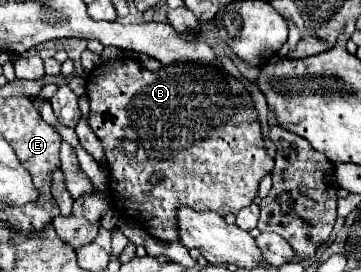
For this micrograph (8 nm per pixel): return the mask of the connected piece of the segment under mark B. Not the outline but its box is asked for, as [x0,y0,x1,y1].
[87,59,273,243]

